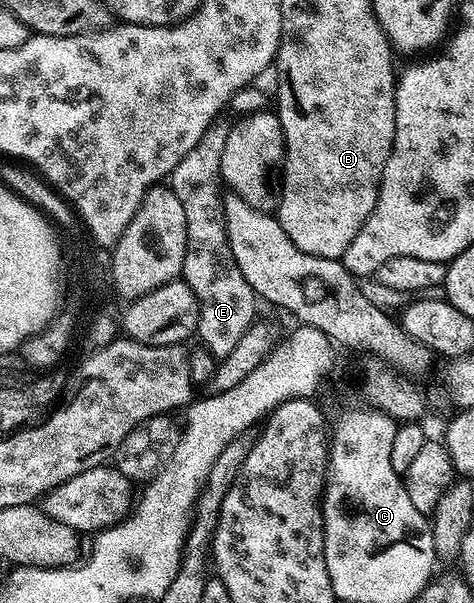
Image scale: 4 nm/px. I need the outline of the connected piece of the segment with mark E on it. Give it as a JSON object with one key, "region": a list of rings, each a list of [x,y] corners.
{"region":[[[220,118],[205,130],[201,142],[177,162],[171,171],[169,187],[185,210],[188,250],[181,279],[192,288],[199,303],[199,324],[197,336],[203,340],[202,347],[207,348],[216,358],[225,357],[241,336],[256,323],[255,304],[257,295],[250,288],[249,282],[241,274],[241,269],[234,260],[233,250],[227,240],[225,214],[223,213],[224,189],[221,187],[221,154],[225,150],[228,121]]]}

